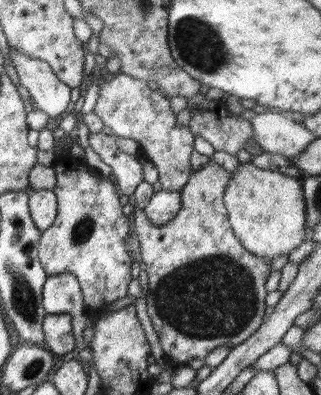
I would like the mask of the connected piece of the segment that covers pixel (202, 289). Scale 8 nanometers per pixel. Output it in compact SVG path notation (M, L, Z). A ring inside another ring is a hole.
M213 160L207 162L202 169L194 170L190 174L190 180L186 182L186 185L183 186L180 192L181 202L179 212L167 224L157 226L150 222L143 209L135 208L133 211L135 234L138 236L141 263L145 264L145 272L147 273L147 280L149 281L148 292L146 294L147 314L149 314L153 328L158 334L161 348L167 356L167 360L173 361L177 367L189 366L191 360L195 360L195 358L204 359L208 352L211 352L214 348L220 347L221 345L234 347L241 344L261 326L265 318L264 315L267 308L265 298L268 294L265 286L272 271L272 262L267 261L267 259L261 259L261 257L257 257L255 254L247 251L236 238L233 230L231 230L231 225L228 221L228 210L224 205L224 192L230 181L230 177L231 173Z

